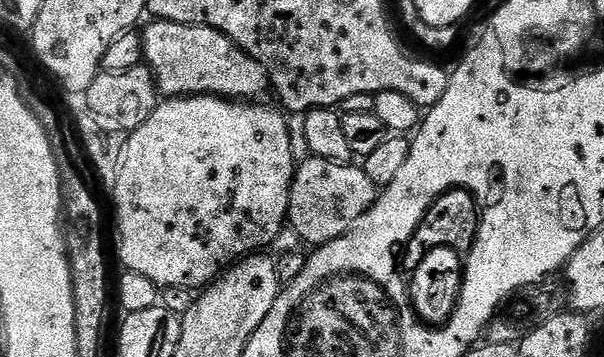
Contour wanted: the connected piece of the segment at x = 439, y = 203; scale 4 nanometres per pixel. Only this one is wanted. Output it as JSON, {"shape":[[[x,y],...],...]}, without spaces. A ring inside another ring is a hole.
{"shape":[[[458,182],[449,188],[440,189],[440,193],[427,199],[425,210],[415,224],[412,224],[412,230],[406,242],[399,244],[394,274],[402,278],[404,286],[412,289],[418,266],[425,261],[429,253],[445,251],[456,257],[463,265],[468,264],[471,261],[471,255],[475,253],[476,245],[479,244],[485,215],[486,206],[482,205],[482,197],[477,188],[470,188]]]}

